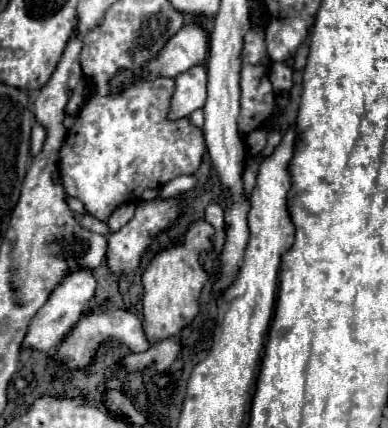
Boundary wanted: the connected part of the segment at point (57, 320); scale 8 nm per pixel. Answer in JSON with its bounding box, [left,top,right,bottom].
[23,268,97,352]

